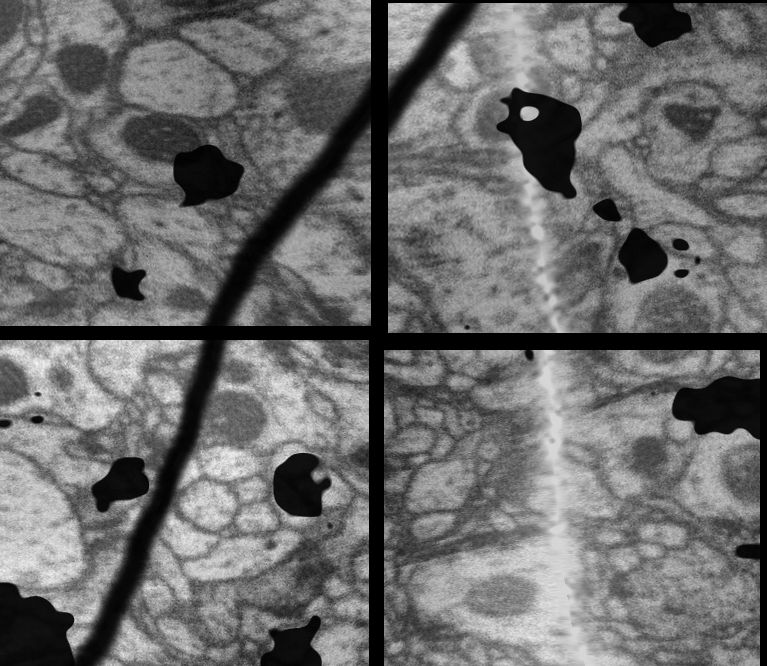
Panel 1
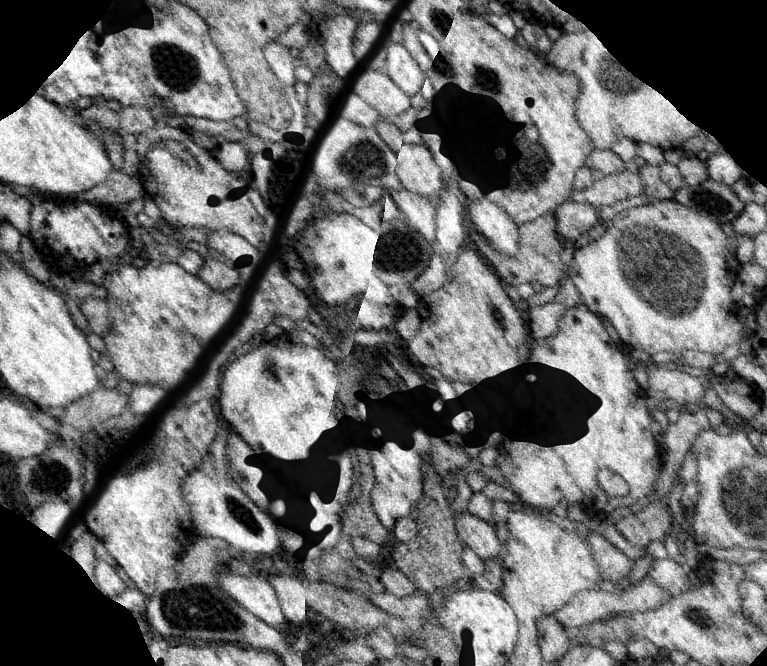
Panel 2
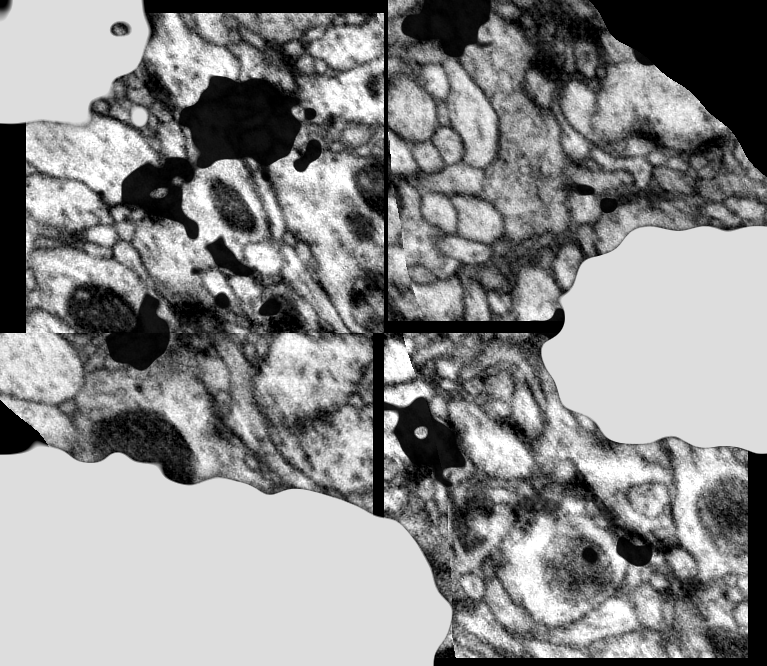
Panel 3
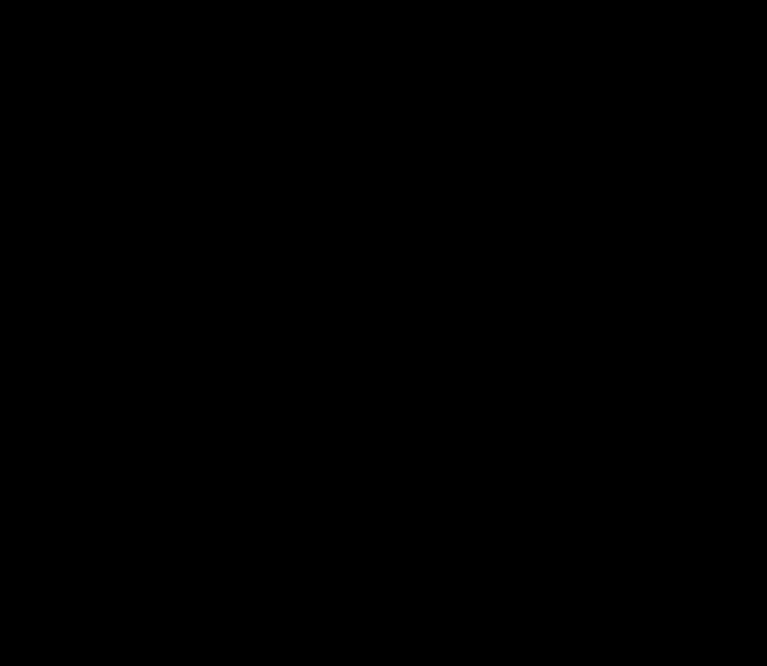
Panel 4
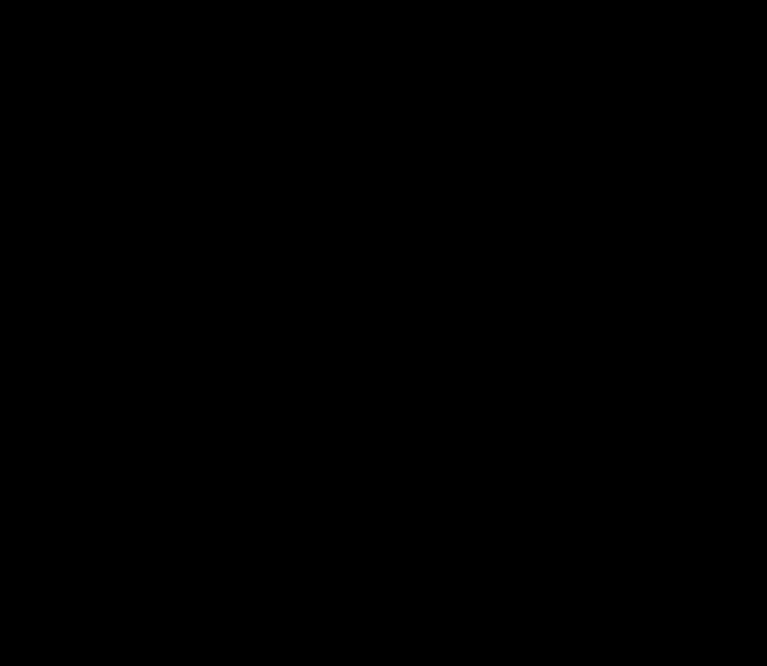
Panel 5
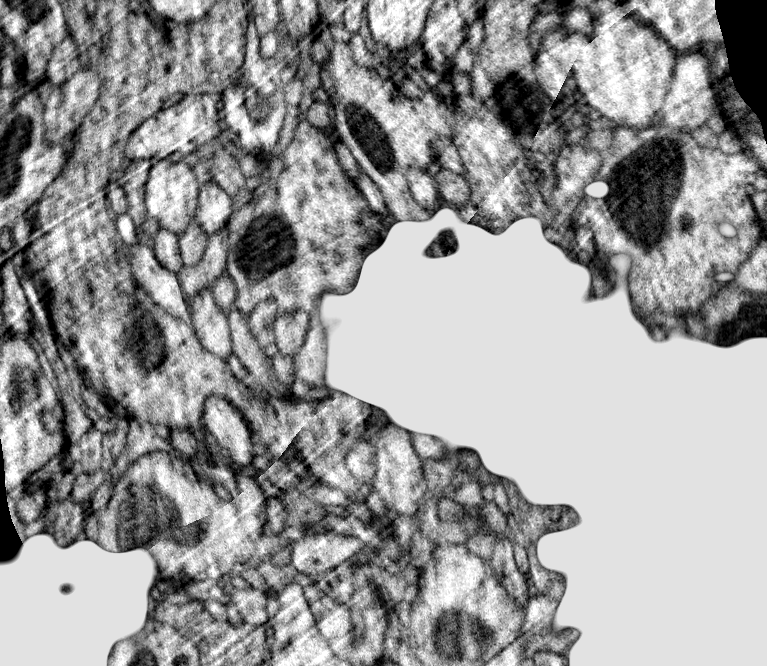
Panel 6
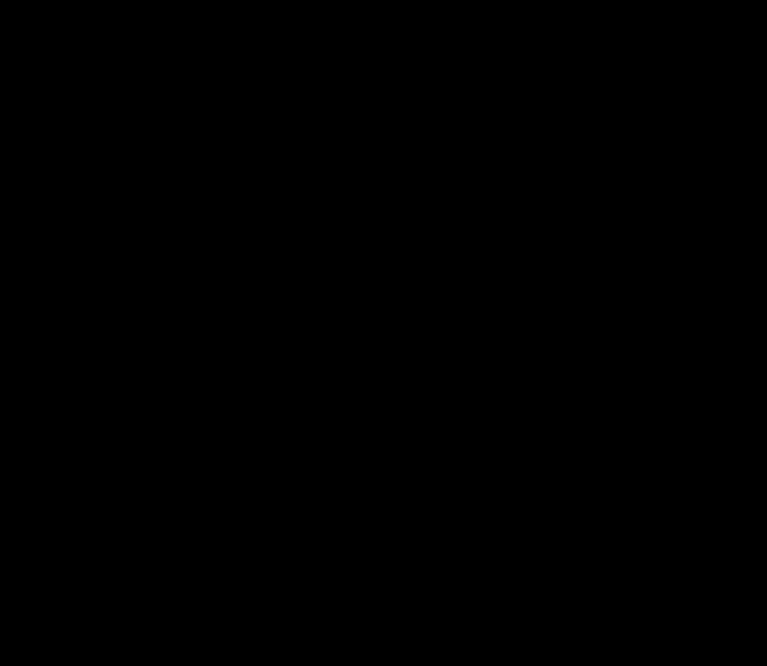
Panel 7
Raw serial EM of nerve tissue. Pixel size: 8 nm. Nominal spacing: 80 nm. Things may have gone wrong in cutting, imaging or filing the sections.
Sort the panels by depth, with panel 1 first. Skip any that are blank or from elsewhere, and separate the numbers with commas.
1, 3, 6, 2

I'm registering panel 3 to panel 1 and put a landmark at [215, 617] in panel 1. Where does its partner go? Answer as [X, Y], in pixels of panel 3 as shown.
[500, 58]

